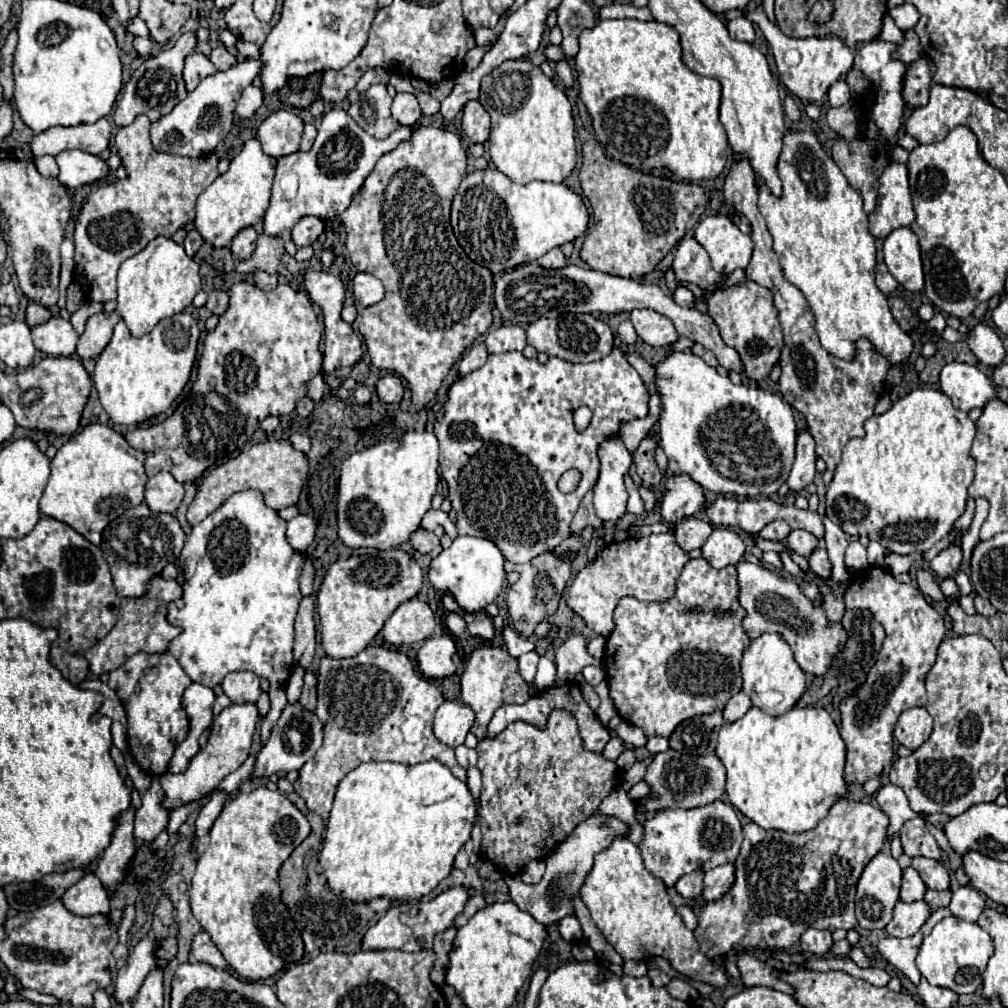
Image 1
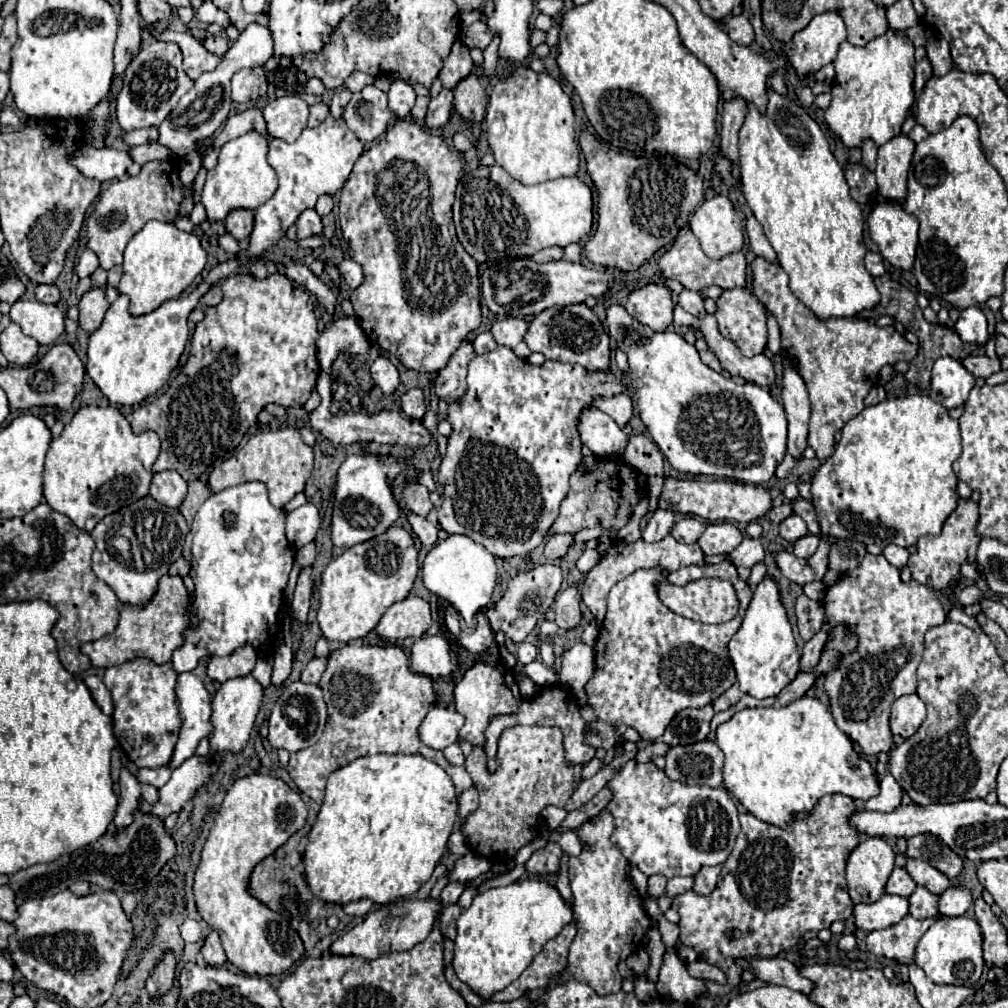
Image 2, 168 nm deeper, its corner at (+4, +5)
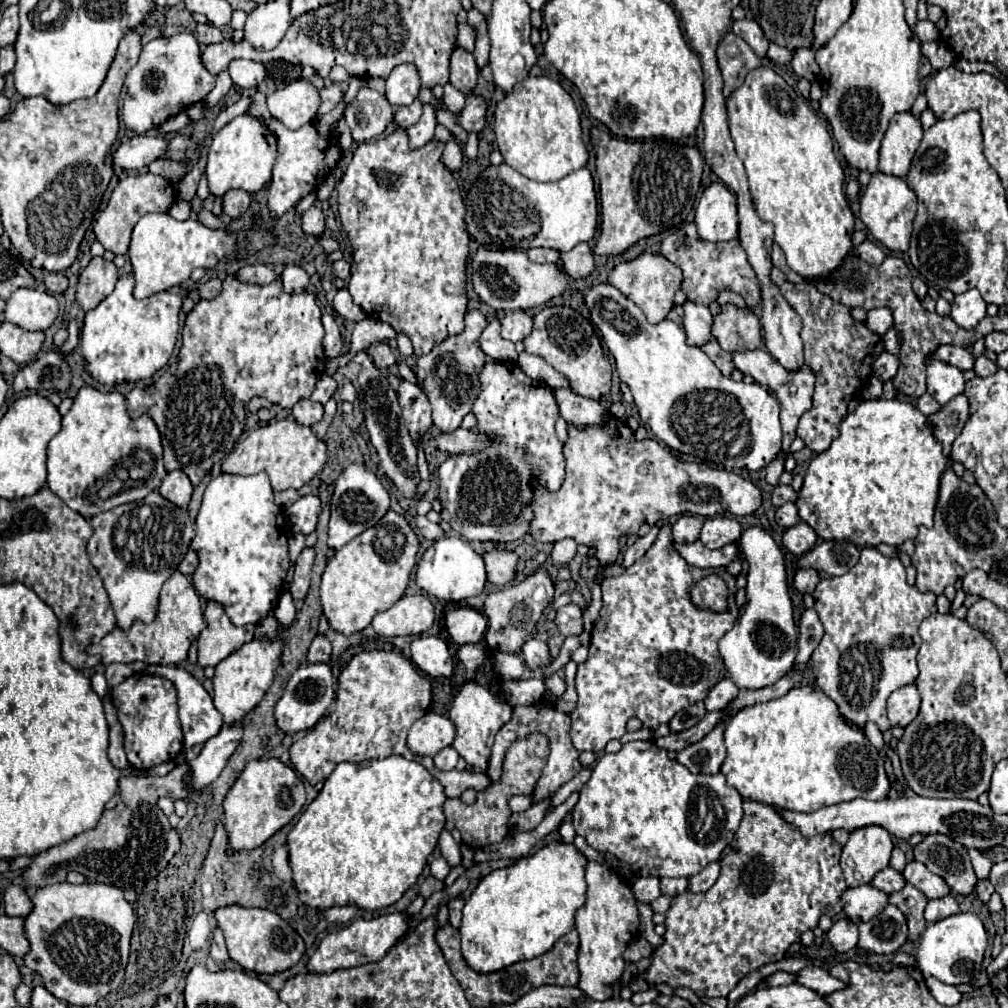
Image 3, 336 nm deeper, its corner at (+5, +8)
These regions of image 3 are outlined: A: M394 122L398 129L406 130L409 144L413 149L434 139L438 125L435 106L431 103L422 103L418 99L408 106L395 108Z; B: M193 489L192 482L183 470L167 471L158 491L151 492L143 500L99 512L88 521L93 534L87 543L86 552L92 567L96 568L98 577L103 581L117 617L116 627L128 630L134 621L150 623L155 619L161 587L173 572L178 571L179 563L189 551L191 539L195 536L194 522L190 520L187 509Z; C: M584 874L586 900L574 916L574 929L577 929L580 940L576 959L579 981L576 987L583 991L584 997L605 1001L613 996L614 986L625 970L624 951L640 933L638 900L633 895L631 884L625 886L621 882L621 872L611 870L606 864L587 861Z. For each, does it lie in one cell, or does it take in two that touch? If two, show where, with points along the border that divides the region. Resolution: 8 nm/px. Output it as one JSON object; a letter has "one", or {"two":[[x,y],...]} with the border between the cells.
{"A":{"two":[[424,103],[418,120],[405,129]]},"B":{"two":[[158,490],[164,497],[176,505],[186,508]]},"C":"one"}

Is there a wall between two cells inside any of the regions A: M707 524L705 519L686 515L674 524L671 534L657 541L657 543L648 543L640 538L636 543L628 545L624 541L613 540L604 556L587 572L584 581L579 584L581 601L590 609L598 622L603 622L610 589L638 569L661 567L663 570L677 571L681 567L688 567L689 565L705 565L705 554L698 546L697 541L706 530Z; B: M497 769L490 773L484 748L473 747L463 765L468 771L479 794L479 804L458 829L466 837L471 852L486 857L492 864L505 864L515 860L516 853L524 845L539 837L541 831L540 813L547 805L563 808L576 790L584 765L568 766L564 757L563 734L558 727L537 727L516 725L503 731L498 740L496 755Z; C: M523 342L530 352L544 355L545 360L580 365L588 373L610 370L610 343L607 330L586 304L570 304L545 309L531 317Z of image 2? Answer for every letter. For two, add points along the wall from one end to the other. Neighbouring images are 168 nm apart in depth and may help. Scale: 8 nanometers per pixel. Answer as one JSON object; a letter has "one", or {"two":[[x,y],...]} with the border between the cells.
{"A":{"two":[[670,534],[680,542],[696,542]]},"B":"one","C":"one"}

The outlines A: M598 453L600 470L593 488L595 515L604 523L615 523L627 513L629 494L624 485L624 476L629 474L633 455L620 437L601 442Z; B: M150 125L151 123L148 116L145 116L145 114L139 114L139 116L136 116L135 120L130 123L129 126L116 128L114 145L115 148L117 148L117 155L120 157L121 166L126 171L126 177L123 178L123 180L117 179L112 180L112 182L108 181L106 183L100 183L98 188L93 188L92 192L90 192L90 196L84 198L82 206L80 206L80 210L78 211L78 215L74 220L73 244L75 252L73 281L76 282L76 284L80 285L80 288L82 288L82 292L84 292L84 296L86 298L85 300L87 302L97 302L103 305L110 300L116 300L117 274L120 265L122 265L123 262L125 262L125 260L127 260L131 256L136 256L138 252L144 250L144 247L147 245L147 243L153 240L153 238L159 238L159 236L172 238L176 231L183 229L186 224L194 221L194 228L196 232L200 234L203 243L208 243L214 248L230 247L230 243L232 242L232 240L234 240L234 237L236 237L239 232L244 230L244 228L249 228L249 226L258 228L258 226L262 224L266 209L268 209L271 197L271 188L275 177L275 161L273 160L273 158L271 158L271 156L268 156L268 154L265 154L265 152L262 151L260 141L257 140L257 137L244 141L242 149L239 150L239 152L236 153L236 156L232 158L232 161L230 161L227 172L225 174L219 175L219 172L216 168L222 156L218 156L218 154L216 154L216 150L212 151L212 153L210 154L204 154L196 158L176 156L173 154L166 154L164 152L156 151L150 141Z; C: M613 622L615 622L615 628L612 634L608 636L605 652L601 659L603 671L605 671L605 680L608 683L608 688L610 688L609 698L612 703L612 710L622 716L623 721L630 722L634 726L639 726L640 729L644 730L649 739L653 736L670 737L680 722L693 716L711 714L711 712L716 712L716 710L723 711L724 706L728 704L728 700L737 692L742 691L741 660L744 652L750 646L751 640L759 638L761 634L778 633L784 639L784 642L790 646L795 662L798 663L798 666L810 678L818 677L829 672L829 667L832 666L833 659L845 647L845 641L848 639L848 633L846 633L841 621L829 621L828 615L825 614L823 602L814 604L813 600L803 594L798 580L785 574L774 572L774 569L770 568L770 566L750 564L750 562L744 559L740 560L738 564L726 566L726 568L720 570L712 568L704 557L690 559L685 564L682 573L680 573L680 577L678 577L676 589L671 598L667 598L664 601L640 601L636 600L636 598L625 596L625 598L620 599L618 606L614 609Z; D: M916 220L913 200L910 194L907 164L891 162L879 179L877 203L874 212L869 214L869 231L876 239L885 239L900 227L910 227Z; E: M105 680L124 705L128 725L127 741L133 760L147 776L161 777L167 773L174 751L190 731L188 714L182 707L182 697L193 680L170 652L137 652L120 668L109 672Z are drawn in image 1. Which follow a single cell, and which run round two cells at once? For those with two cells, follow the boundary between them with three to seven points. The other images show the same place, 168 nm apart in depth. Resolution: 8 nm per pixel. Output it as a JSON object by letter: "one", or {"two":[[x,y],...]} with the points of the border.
{"A":"one","B":{"two":[[219,175],[195,199],[193,220]]},"C":{"two":[[735,565],[738,586],[737,602],[744,611],[740,624],[743,632],[750,640]]},"D":"one","E":"one"}

